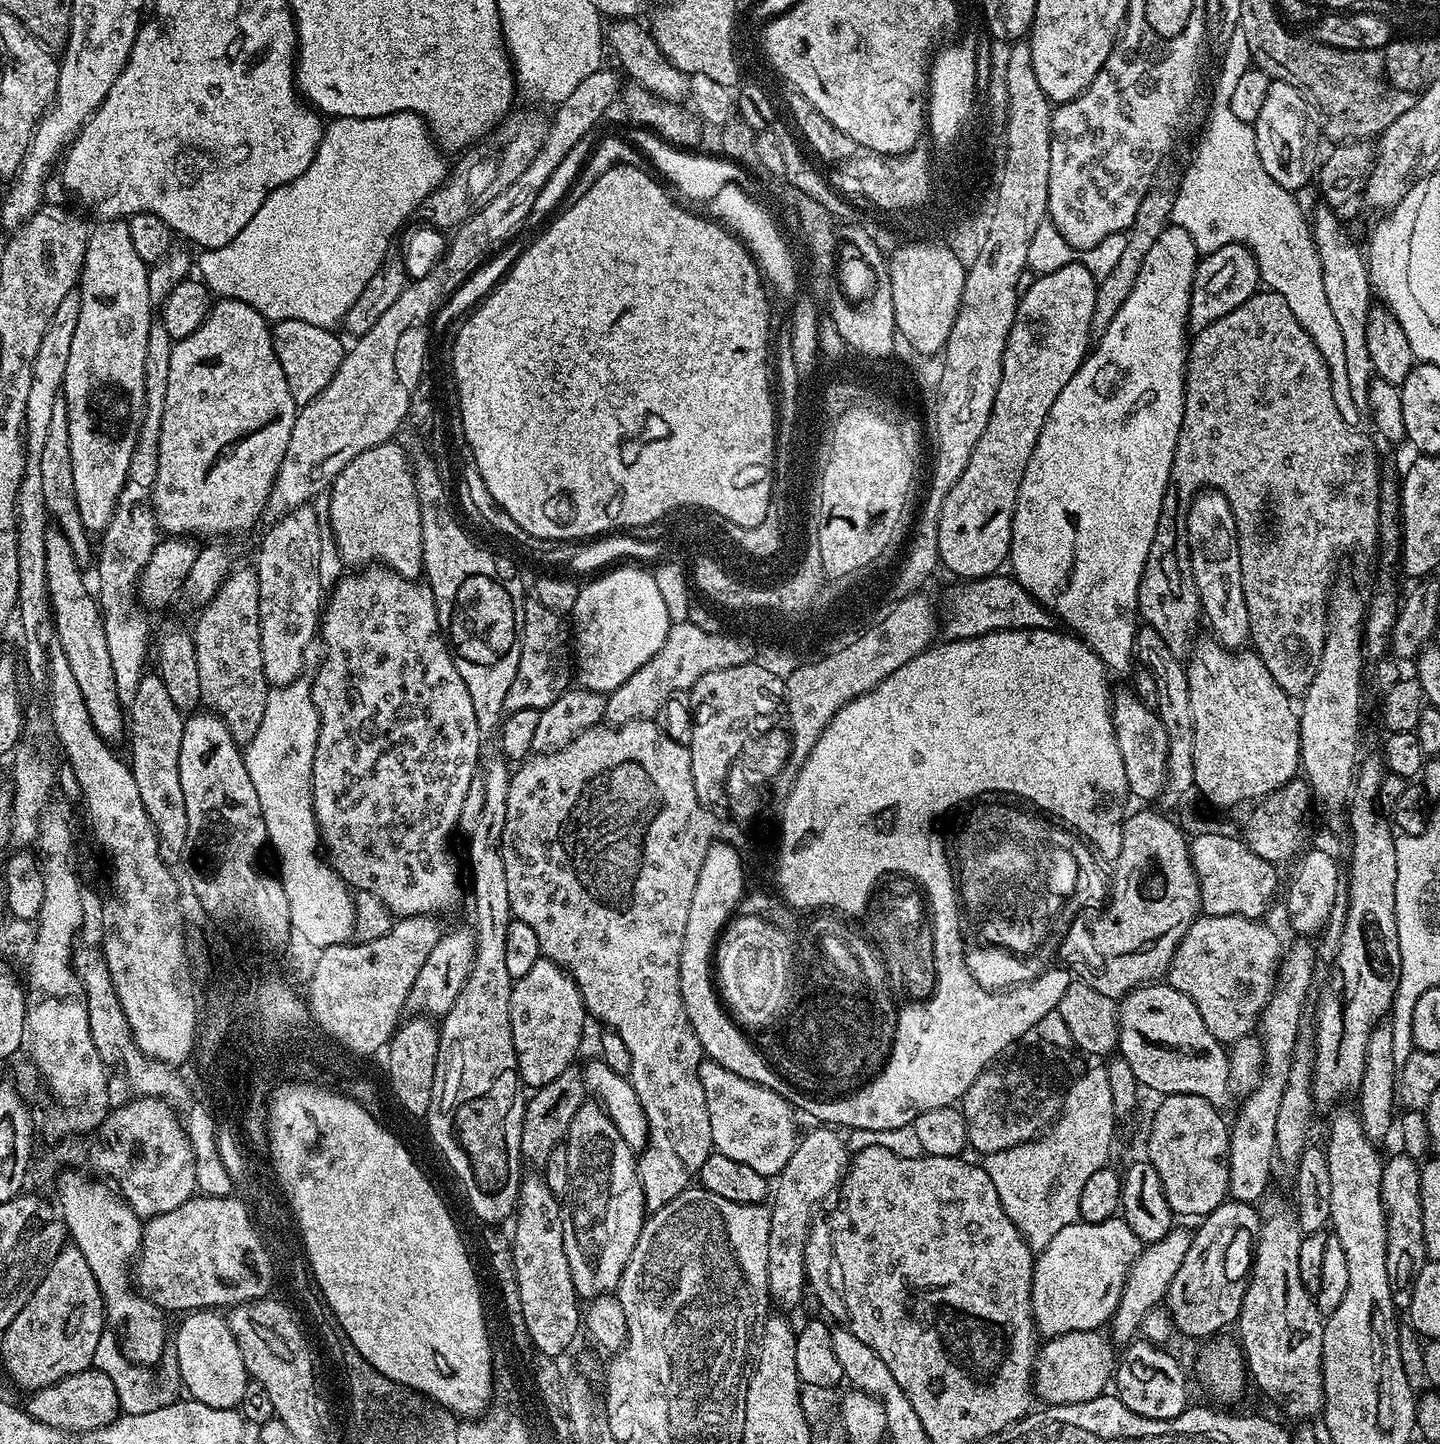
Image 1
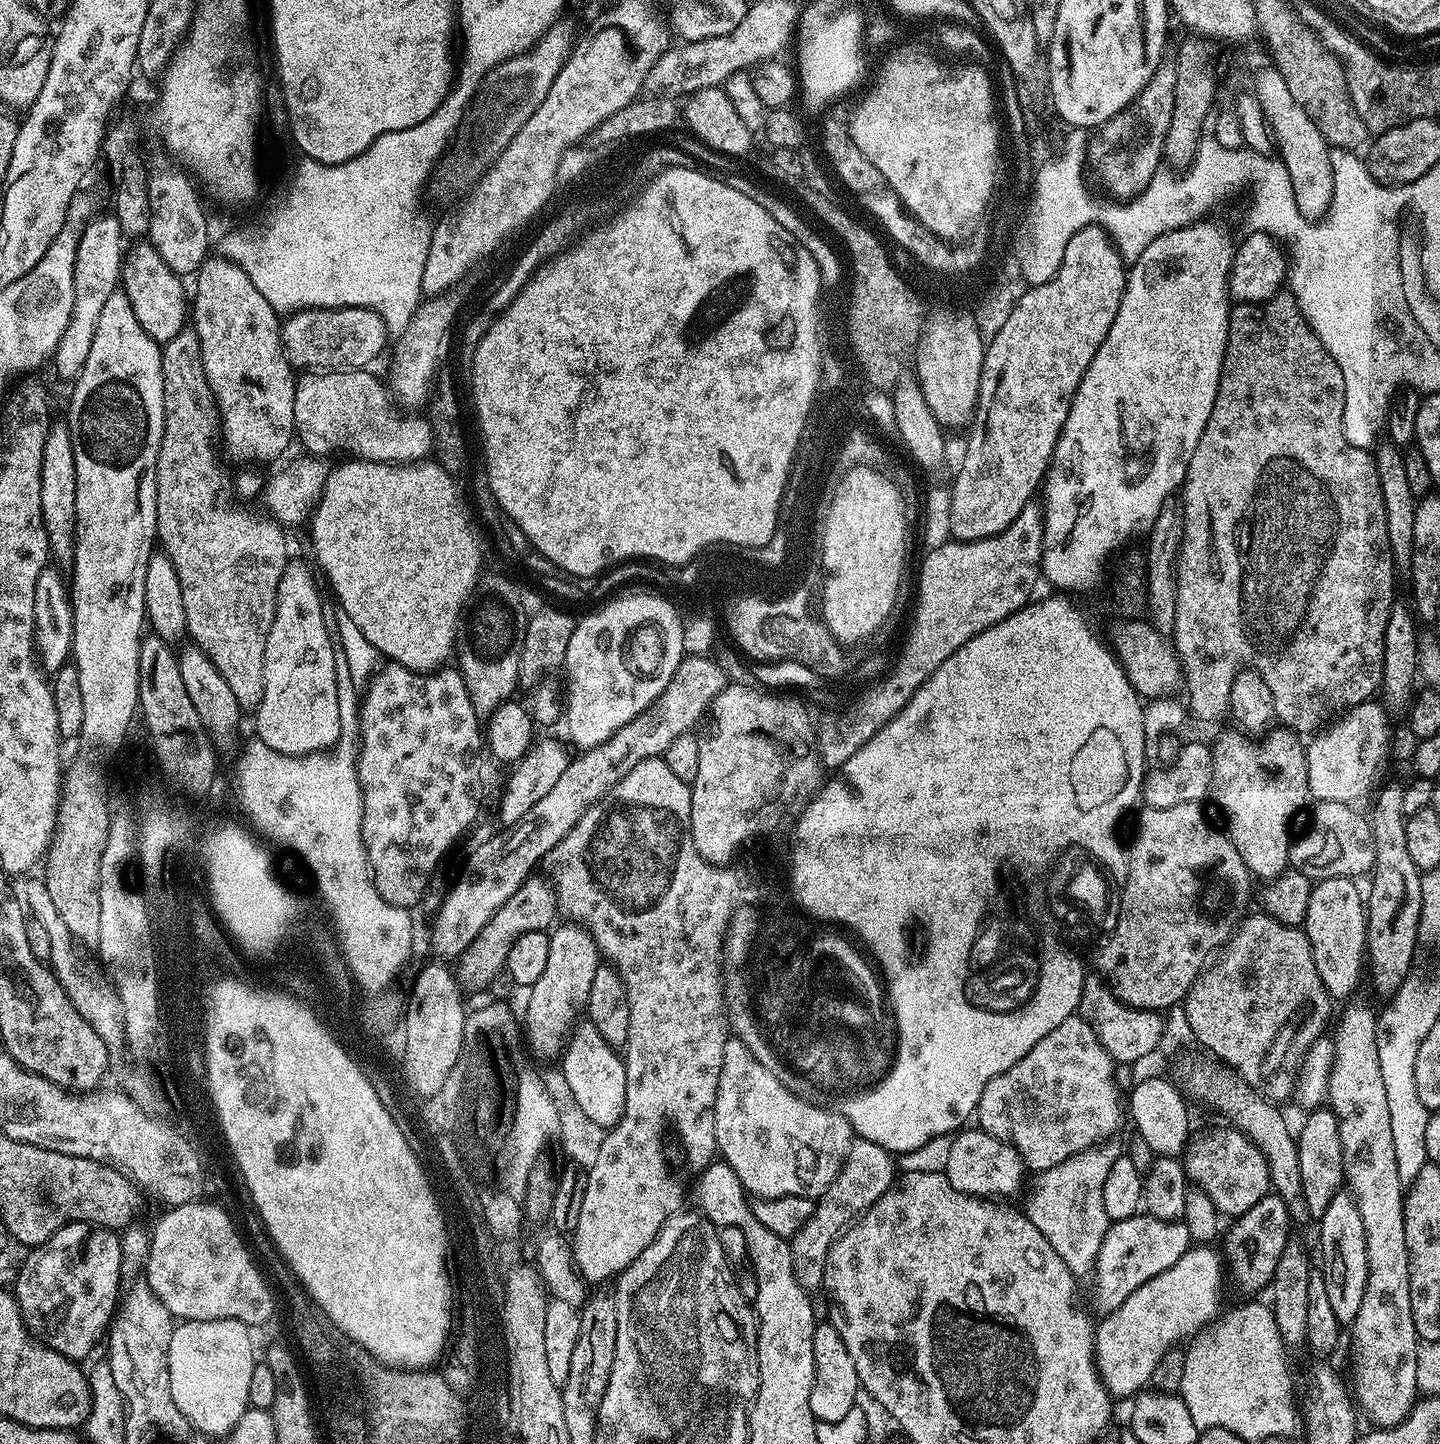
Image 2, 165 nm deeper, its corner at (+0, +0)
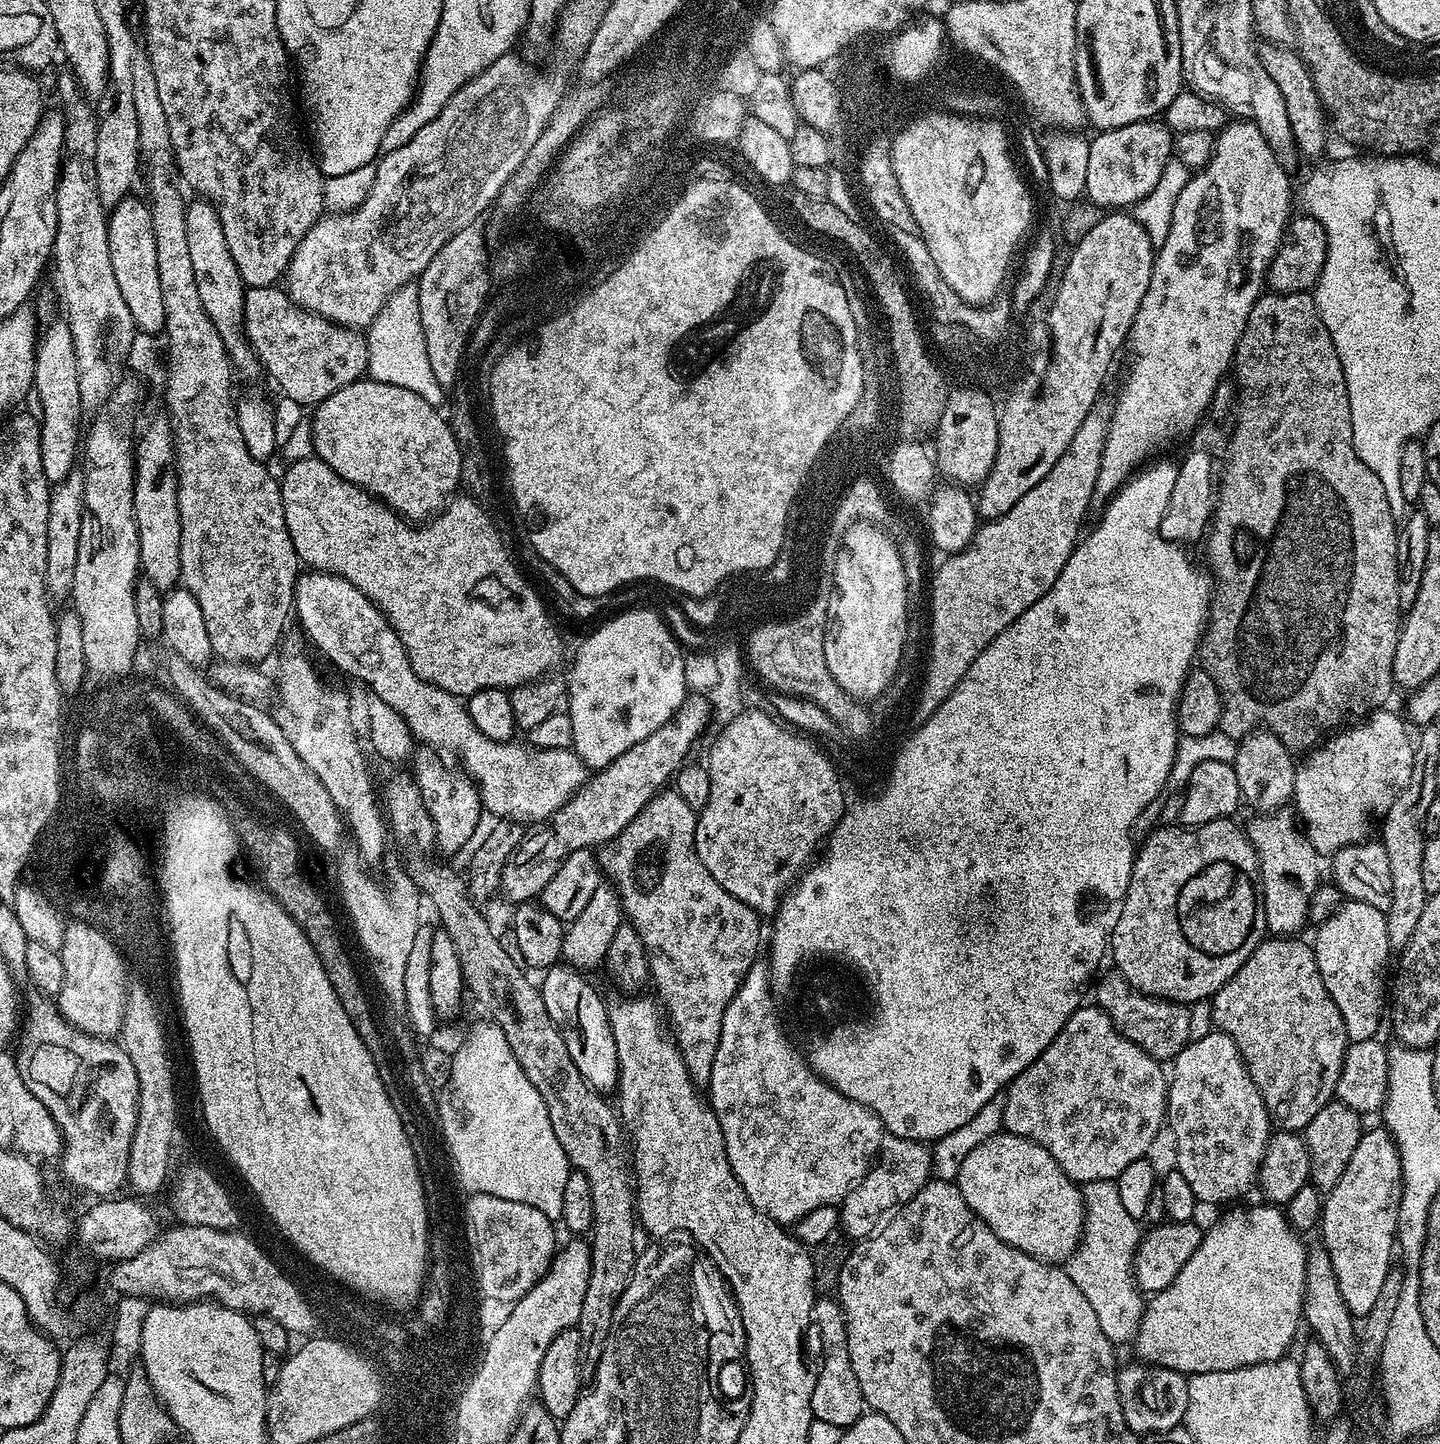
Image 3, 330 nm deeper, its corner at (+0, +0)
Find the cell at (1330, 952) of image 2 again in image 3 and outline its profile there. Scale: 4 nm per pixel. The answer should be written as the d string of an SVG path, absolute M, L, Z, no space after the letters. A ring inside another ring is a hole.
M1345 899L1340 908L1315 929L1314 951L1318 974L1322 974L1322 982L1330 998L1334 998L1338 1014L1342 1014L1351 1043L1377 1039L1380 1015L1386 1012L1386 981L1390 976L1388 955L1394 952L1386 934L1387 921L1387 915L1374 906Z

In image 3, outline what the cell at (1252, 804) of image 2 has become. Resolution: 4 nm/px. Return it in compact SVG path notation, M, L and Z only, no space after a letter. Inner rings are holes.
M1281 810L1271 814L1256 814L1253 815L1253 820L1246 824L1248 840L1254 846L1260 867L1260 889L1264 895L1266 926L1268 932L1276 938L1292 938L1300 934L1304 924L1309 923L1310 898L1316 887L1322 883L1322 876L1320 876L1321 853L1314 850L1314 846L1308 841L1307 832L1298 823L1297 817L1291 811L1289 812Z

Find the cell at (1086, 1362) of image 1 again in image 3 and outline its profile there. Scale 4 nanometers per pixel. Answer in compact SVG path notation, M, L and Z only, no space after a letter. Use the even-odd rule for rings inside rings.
M1268 1202L1259 1203L1254 1205L1253 1208L1236 1208L1233 1212L1226 1213L1221 1220L1214 1221L1209 1228L1206 1228L1206 1231L1201 1235L1198 1250L1194 1250L1194 1254L1190 1254L1190 1262L1186 1262L1186 1266L1182 1266L1182 1270L1178 1270L1178 1278L1174 1278L1174 1282L1170 1282L1170 1286L1166 1286L1161 1292L1155 1293L1145 1303L1140 1328L1134 1337L1136 1352L1144 1359L1141 1361L1145 1365L1169 1368L1185 1374L1206 1374L1207 1372L1221 1372L1222 1370L1238 1370L1262 1362L1274 1362L1275 1360L1285 1359L1289 1355L1288 1347L1291 1346L1296 1331L1299 1330L1300 1326L1302 1328L1308 1248L1306 1244L1300 1241L1303 1240L1301 1233L1292 1227L1287 1215L1279 1207Z

